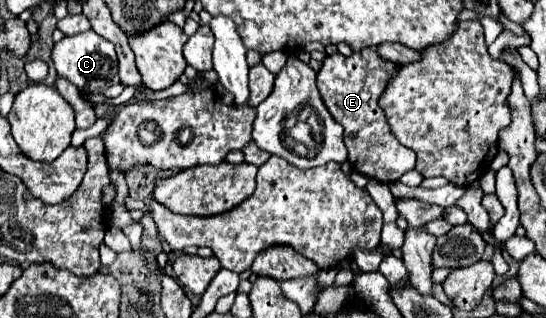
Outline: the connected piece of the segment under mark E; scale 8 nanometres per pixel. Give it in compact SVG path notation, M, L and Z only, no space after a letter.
M362 49L350 57L342 57L340 53L326 57L318 73L318 89L322 93L324 105L332 113L334 121L344 127L344 145L350 153L348 161L362 175L382 183L398 181L416 165L416 153L392 137L384 111L378 105L378 99L384 93L388 81L394 77L396 69L398 63L382 59L376 49Z

